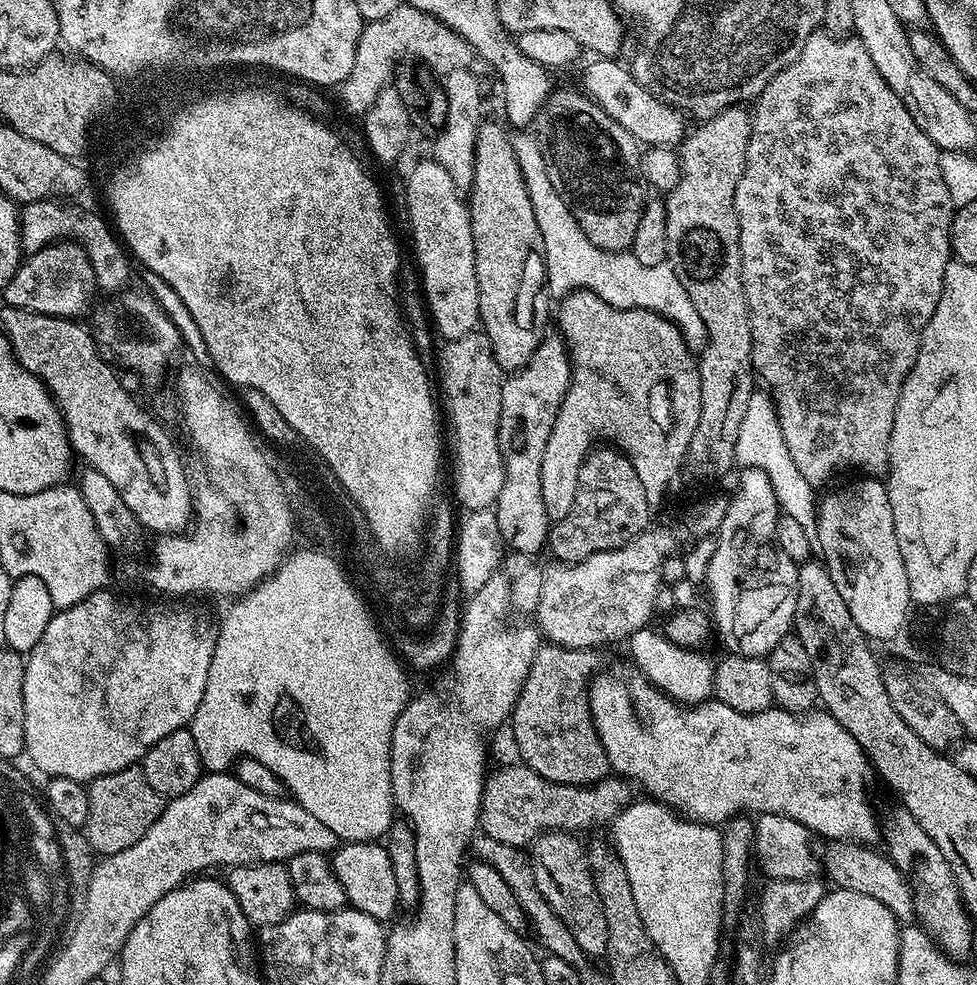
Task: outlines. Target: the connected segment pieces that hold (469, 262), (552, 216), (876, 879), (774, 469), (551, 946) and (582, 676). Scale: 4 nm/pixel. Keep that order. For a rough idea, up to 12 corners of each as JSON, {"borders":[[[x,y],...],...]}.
{"borders":[[[435,158],[404,200],[432,320],[445,341],[480,324],[474,234]],[[547,172],[524,181],[546,288],[657,312],[703,349],[706,326],[671,264],[642,266],[582,234]],[[828,842],[822,870],[837,888],[878,898],[908,922],[914,893],[883,851]],[[753,391],[735,442],[820,555],[813,485],[790,457],[775,401]],[[475,837],[475,855],[514,890],[543,951],[586,957],[538,890],[525,849]],[[545,643],[510,725],[519,759],[581,788],[609,775],[588,685],[599,651]]]}

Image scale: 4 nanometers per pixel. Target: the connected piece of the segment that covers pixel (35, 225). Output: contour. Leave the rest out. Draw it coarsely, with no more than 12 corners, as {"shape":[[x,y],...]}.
{"shape":[[49,198],[19,209],[31,254],[78,238],[97,285],[119,293],[129,257],[98,213]]}

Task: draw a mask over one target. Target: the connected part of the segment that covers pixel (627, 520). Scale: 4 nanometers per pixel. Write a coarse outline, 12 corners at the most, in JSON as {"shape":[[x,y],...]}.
{"shape":[[589,452],[547,551],[575,562],[649,527],[627,456]]}

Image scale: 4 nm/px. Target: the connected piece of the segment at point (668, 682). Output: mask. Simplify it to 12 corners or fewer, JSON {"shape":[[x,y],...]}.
{"shape":[[659,631],[628,637],[631,663],[679,704],[713,695],[714,660]]}

